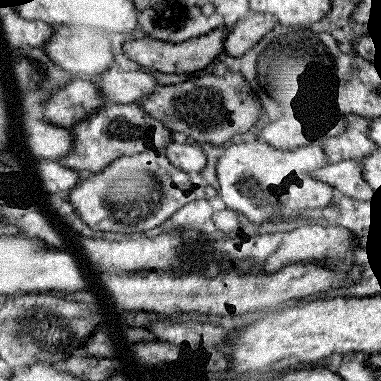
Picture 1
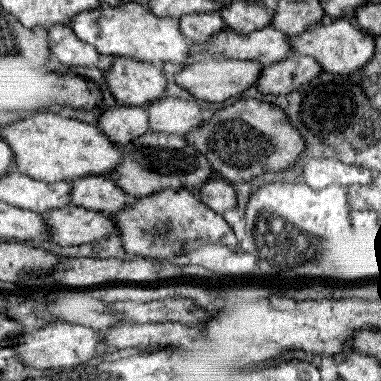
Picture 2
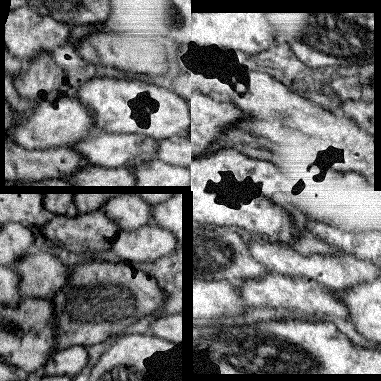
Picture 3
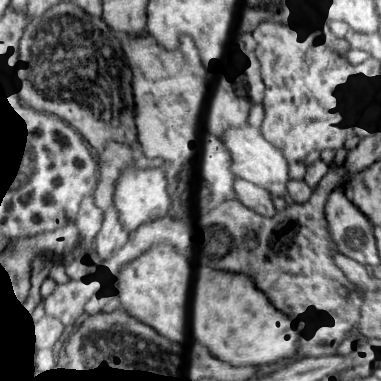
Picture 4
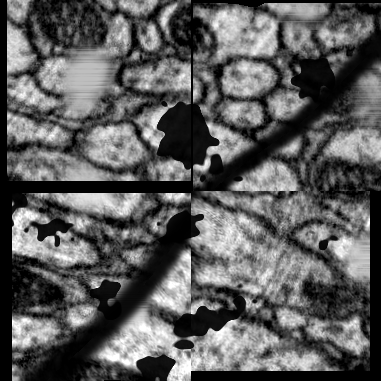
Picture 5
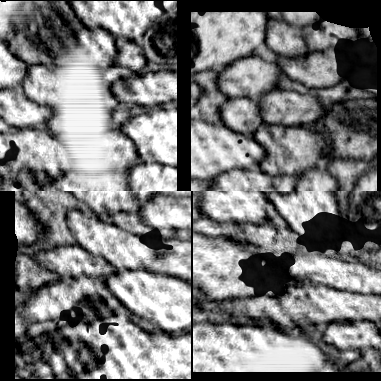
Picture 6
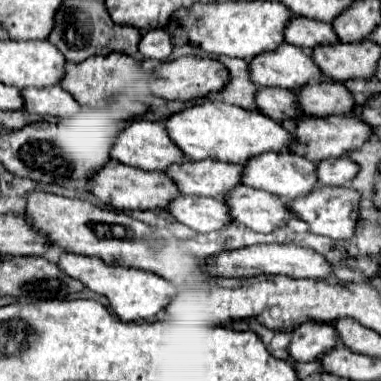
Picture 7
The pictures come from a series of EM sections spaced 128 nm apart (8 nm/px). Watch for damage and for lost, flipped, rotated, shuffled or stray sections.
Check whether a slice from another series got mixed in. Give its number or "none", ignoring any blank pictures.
4

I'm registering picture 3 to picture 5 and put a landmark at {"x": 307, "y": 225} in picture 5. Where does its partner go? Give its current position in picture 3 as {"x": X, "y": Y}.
{"x": 316, "y": 87}

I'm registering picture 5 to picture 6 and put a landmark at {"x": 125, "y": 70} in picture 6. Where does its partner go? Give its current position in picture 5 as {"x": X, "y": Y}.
{"x": 155, "y": 60}

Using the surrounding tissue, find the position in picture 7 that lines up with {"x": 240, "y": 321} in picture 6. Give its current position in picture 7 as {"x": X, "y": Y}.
{"x": 227, "y": 326}

